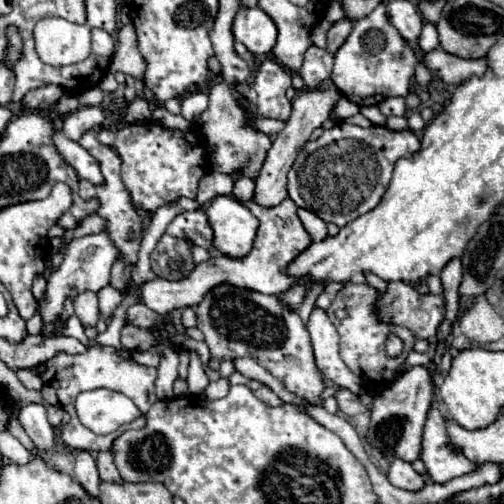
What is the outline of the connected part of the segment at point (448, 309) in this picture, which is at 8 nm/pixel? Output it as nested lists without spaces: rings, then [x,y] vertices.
[[[453,258],[443,270],[441,270],[441,284],[443,284],[443,296],[445,296],[445,318],[441,326],[437,328],[437,336],[431,342],[431,346],[443,344],[447,336],[451,334],[451,326],[457,320],[459,312],[459,284],[461,284],[461,272],[463,266],[459,258]]]

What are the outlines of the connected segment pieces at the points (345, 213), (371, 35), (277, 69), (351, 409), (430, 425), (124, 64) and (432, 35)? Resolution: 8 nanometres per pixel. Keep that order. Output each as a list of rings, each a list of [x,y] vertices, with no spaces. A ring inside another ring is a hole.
[[[337,122],[333,128],[325,130],[319,140],[307,142],[299,152],[293,164],[297,172],[291,174],[289,170],[289,198],[299,208],[307,208],[321,220],[343,228],[381,202],[391,182],[395,162],[413,156],[419,146],[419,138],[415,138],[411,130],[393,132],[385,126],[359,128]]]
[[[381,2],[369,16],[353,24],[353,32],[335,54],[333,82],[337,88],[359,106],[375,106],[391,96],[407,96],[417,66],[417,56],[411,46],[389,24],[385,2]]]
[[[273,58],[261,62],[255,78],[251,82],[235,84],[235,90],[255,104],[257,118],[289,120],[289,100],[285,90],[291,86],[291,72],[283,68]]]
[[[339,390],[337,392],[337,402],[339,402],[339,410],[347,416],[357,416],[357,414],[365,414],[369,412],[369,408],[365,404],[361,404],[359,396],[349,392],[349,390]]]
[[[433,406],[423,430],[423,444],[421,444],[421,460],[425,464],[427,476],[437,484],[449,482],[451,478],[463,476],[477,468],[473,462],[461,456],[461,452],[449,446],[443,420],[445,416],[439,412],[437,406]]]
[[[131,24],[121,26],[121,30],[117,34],[117,48],[115,48],[113,60],[109,64],[109,72],[123,72],[123,74],[129,74],[133,78],[143,80],[145,60],[139,54],[137,34]]]
[[[425,22],[423,32],[421,32],[421,36],[419,36],[419,48],[421,48],[421,50],[435,50],[435,48],[439,48],[435,24]]]

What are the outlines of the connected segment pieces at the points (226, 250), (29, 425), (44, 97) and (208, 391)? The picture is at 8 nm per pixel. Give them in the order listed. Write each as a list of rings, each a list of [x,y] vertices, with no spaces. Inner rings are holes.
[[[233,196],[215,198],[207,208],[207,216],[209,216],[209,224],[215,232],[213,242],[215,242],[219,252],[223,252],[227,256],[245,256],[245,252],[249,252],[249,248],[253,248],[255,234],[257,234],[257,228],[259,228],[259,220],[237,198],[233,198]]]
[[[27,404],[19,410],[19,422],[39,450],[47,450],[55,442],[53,426],[47,422],[47,410],[41,404]]]
[[[47,84],[47,86],[27,92],[23,98],[23,104],[25,104],[25,108],[31,108],[31,110],[43,110],[43,108],[49,108],[51,104],[55,104],[63,94],[65,94],[65,90],[61,86]]]
[[[219,378],[217,382],[211,382],[211,384],[203,390],[203,396],[205,396],[207,400],[217,400],[217,398],[227,396],[227,392],[229,392],[227,378]]]

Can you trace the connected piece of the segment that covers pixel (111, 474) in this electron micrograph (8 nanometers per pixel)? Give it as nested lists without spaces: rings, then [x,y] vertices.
[[[99,452],[97,456],[97,468],[101,474],[101,480],[113,480],[113,482],[121,482],[119,470],[113,462],[113,454],[111,452]]]

